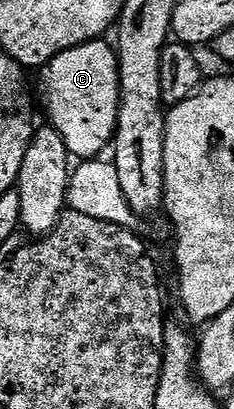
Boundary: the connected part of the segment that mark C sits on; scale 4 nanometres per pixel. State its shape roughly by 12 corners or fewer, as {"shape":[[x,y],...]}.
{"shape":[[104,39],[39,72],[49,124],[77,160],[115,138],[120,65]]}

